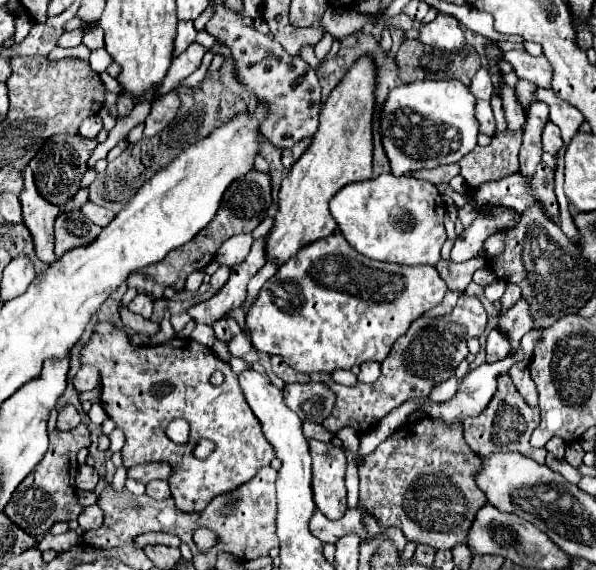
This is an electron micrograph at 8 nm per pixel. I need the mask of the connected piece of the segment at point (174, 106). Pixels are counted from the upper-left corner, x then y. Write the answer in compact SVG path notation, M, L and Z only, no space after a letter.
M169 92L163 98L155 100L153 106L151 106L151 114L145 120L143 136L145 138L151 138L157 132L161 132L175 118L177 110L179 110L179 98L177 98L175 92Z

